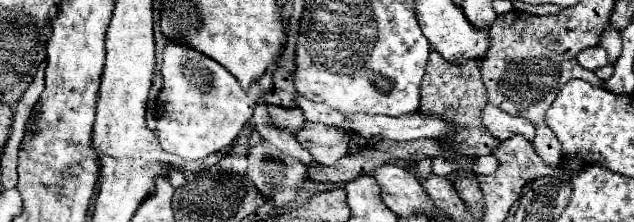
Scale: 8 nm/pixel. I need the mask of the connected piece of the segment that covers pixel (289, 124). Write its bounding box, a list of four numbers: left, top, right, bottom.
[268,105,304,133]

